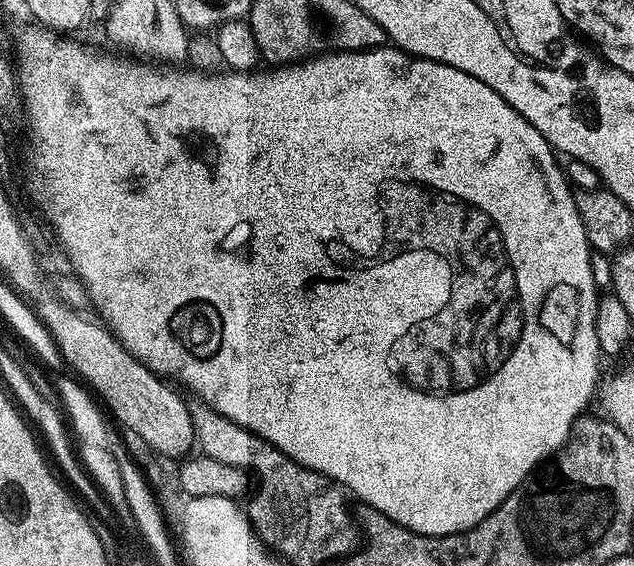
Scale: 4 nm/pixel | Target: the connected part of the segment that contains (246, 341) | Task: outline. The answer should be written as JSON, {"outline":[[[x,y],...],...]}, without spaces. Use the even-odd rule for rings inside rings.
{"outline":[[[379,47],[379,48],[376,48],[376,49],[368,49],[368,50],[365,50],[365,51],[326,51],[326,52],[323,52],[323,53],[322,53],[322,54],[321,54],[321,55],[314,55],[314,56],[311,56],[311,57],[310,57],[310,58],[309,58],[309,59],[302,59],[302,60],[299,60],[299,61],[298,61],[298,62],[297,62],[297,63],[282,63],[282,64],[279,64],[279,65],[278,65],[278,66],[277,66],[277,67],[274,67],[274,68],[270,68],[270,69],[266,69],[266,70],[264,70],[264,71],[263,71],[263,73],[258,73],[258,72],[259,72],[259,71],[234,71],[234,72],[231,72],[231,73],[230,73],[230,74],[229,74],[229,75],[230,75],[230,76],[231,76],[231,77],[205,77],[205,72],[202,72],[202,71],[200,71],[200,72],[198,72],[198,73],[154,73],[154,69],[134,69],[134,65],[118,65],[118,61],[102,61],[102,65],[94,65],[94,69],[86,69],[86,77],[70,77],[70,81],[74,81],[74,85],[62,85],[62,77],[54,77],[54,93],[42,93],[42,97],[38,97],[38,93],[34,93],[34,97],[30,97],[30,117],[31,117],[31,119],[33,119],[33,120],[34,120],[34,126],[32,126],[32,128],[34,128],[34,133],[35,133],[35,135],[36,135],[36,139],[37,139],[37,140],[38,140],[38,143],[39,143],[39,149],[40,149],[40,152],[39,152],[39,153],[38,153],[38,158],[39,158],[39,162],[38,162],[38,163],[37,163],[37,169],[38,169],[38,181],[39,181],[39,192],[40,192],[40,195],[41,195],[41,202],[42,202],[42,204],[43,204],[43,208],[46,208],[46,209],[47,209],[47,214],[48,214],[48,216],[49,216],[49,217],[50,217],[50,218],[51,218],[51,221],[54,221],[54,225],[57,225],[57,228],[58,228],[58,233],[59,233],[59,234],[61,234],[61,238],[62,238],[62,242],[65,242],[65,248],[64,248],[64,250],[69,250],[69,253],[70,253],[70,257],[72,257],[72,258],[73,258],[73,262],[74,262],[74,266],[77,266],[77,270],[78,270],[78,274],[81,274],[81,278],[83,278],[83,279],[84,279],[84,285],[85,285],[85,286],[86,286],[86,287],[88,287],[88,295],[87,295],[87,302],[89,302],[89,304],[90,304],[90,305],[91,305],[91,306],[92,306],[92,309],[93,309],[93,312],[94,312],[94,313],[95,313],[95,314],[97,314],[97,316],[98,316],[98,317],[99,317],[99,318],[100,318],[100,321],[101,321],[101,324],[102,324],[102,325],[103,325],[103,326],[105,326],[105,327],[106,327],[106,329],[108,329],[108,330],[109,330],[109,334],[110,334],[110,336],[112,336],[112,337],[113,337],[113,338],[115,338],[115,339],[120,339],[120,341],[121,341],[121,343],[122,343],[122,345],[124,345],[124,346],[126,346],[126,347],[128,347],[128,349],[129,349],[129,351],[130,351],[130,353],[132,353],[132,354],[133,354],[133,357],[134,357],[134,358],[135,358],[135,360],[137,360],[137,361],[138,361],[138,362],[139,362],[139,364],[141,364],[141,365],[142,365],[142,366],[144,366],[144,368],[148,368],[148,369],[150,369],[150,370],[151,370],[151,372],[153,372],[153,373],[155,373],[155,374],[157,374],[157,375],[158,375],[158,377],[160,377],[160,378],[162,378],[162,379],[169,379],[169,380],[170,380],[170,381],[171,381],[171,382],[174,382],[174,383],[177,383],[177,382],[176,382],[176,381],[179,381],[179,383],[180,383],[180,384],[182,384],[182,385],[183,385],[183,387],[182,387],[182,386],[181,386],[181,388],[182,388],[182,389],[183,389],[183,390],[186,390],[186,389],[191,389],[191,391],[192,391],[192,392],[194,392],[194,393],[195,393],[195,395],[196,395],[196,396],[198,396],[198,397],[199,397],[199,399],[200,399],[200,400],[202,400],[202,401],[199,401],[199,402],[201,402],[201,404],[202,404],[202,405],[203,405],[203,406],[206,406],[206,407],[209,407],[209,408],[210,408],[210,409],[212,409],[212,410],[213,410],[213,411],[214,411],[214,412],[215,412],[215,413],[218,413],[218,414],[219,414],[219,416],[221,416],[221,417],[223,417],[223,418],[224,418],[224,419],[226,419],[226,420],[228,420],[228,421],[231,421],[231,422],[232,422],[232,423],[234,423],[234,424],[236,424],[236,425],[238,425],[238,426],[239,426],[239,427],[240,427],[240,428],[241,428],[241,429],[246,429],[246,430],[247,430],[247,432],[249,432],[249,433],[252,433],[252,434],[254,434],[254,436],[256,436],[256,437],[258,437],[258,438],[259,438],[259,440],[261,440],[261,441],[266,441],[266,442],[267,442],[267,444],[269,444],[269,445],[271,445],[271,446],[272,446],[272,447],[274,447],[274,448],[276,448],[276,449],[279,449],[279,450],[280,450],[280,451],[281,451],[281,452],[282,452],[282,453],[283,453],[283,454],[284,454],[284,456],[286,456],[286,457],[289,457],[289,458],[290,458],[290,460],[292,460],[292,461],[294,461],[294,462],[295,462],[295,463],[297,463],[297,464],[298,464],[298,465],[302,465],[302,466],[303,466],[303,467],[305,467],[305,468],[306,468],[306,469],[311,469],[311,470],[312,470],[312,471],[314,471],[314,472],[316,472],[316,473],[319,473],[319,475],[321,475],[321,476],[322,476],[322,477],[327,477],[327,479],[328,479],[328,480],[329,480],[329,481],[332,481],[332,482],[334,482],[334,484],[335,484],[335,485],[337,485],[337,486],[339,486],[339,487],[341,487],[341,488],[342,488],[342,489],[343,489],[343,490],[345,490],[345,492],[346,492],[346,493],[347,493],[347,494],[350,494],[350,493],[355,493],[355,495],[356,495],[356,496],[358,496],[358,497],[359,497],[359,499],[360,499],[360,500],[362,500],[362,501],[363,501],[363,503],[364,503],[364,504],[366,504],[366,505],[371,505],[371,507],[372,507],[372,508],[374,508],[374,510],[373,510],[373,512],[374,512],[374,513],[375,513],[375,514],[378,514],[378,515],[381,515],[381,516],[384,516],[384,517],[386,517],[386,518],[387,518],[387,519],[389,519],[389,521],[394,521],[394,522],[395,522],[395,523],[396,523],[396,524],[398,524],[398,525],[402,525],[402,526],[404,526],[404,527],[405,527],[405,529],[411,529],[411,530],[412,530],[412,531],[413,531],[413,532],[414,532],[414,533],[419,533],[419,534],[420,534],[420,535],[424,535],[424,536],[425,536],[425,537],[443,537],[443,536],[444,536],[444,535],[448,535],[448,534],[449,534],[449,533],[463,533],[463,532],[464,532],[464,531],[468,531],[468,530],[469,530],[469,529],[471,529],[471,528],[472,528],[472,527],[476,527],[476,523],[480,523],[480,522],[481,522],[481,521],[483,521],[483,519],[485,519],[485,517],[487,517],[487,515],[489,515],[489,514],[490,514],[490,513],[491,513],[491,512],[492,512],[492,511],[496,511],[496,507],[500,507],[500,503],[504,503],[504,499],[505,499],[505,498],[506,498],[506,497],[507,497],[507,496],[508,496],[508,494],[510,494],[510,493],[511,493],[511,492],[512,492],[512,491],[513,491],[513,489],[517,489],[517,488],[518,488],[518,486],[519,486],[519,485],[521,485],[521,484],[522,484],[522,482],[523,482],[523,481],[525,481],[525,480],[526,480],[526,478],[527,478],[527,477],[529,477],[529,476],[530,476],[530,474],[531,474],[531,473],[533,473],[533,472],[535,472],[535,470],[537,470],[537,469],[538,469],[538,468],[539,468],[539,466],[541,466],[541,465],[542,465],[542,464],[543,464],[543,462],[545,462],[545,461],[546,461],[546,460],[547,460],[547,458],[549,458],[549,457],[550,457],[550,456],[551,456],[551,455],[552,455],[552,454],[554,454],[554,453],[556,453],[556,452],[557,452],[557,450],[558,450],[558,448],[559,448],[559,446],[561,446],[561,445],[562,445],[562,444],[563,444],[563,442],[564,442],[564,441],[565,441],[565,439],[566,439],[566,437],[568,437],[568,436],[569,436],[569,434],[570,434],[570,428],[571,428],[571,426],[572,426],[572,425],[573,425],[573,423],[574,423],[574,421],[576,421],[576,420],[577,420],[577,419],[578,419],[578,418],[579,418],[579,417],[581,417],[581,416],[583,416],[583,413],[584,413],[584,410],[585,410],[585,409],[582,409],[582,408],[584,408],[584,407],[585,407],[585,405],[586,405],[586,404],[588,404],[588,403],[589,403],[589,401],[590,401],[590,396],[592,396],[592,395],[593,395],[593,393],[594,393],[594,396],[595,396],[595,393],[596,393],[596,384],[597,384],[597,381],[598,381],[598,378],[597,378],[597,379],[596,379],[596,377],[597,377],[597,375],[598,375],[598,371],[597,371],[597,367],[598,367],[598,357],[599,357],[599,358],[600,358],[600,346],[599,346],[599,343],[598,343],[598,336],[597,336],[597,335],[596,335],[596,333],[595,333],[595,327],[594,327],[594,325],[593,325],[593,324],[592,324],[592,323],[587,323],[587,325],[585,325],[585,323],[584,323],[584,322],[582,322],[582,313],[588,313],[588,312],[590,312],[590,314],[591,314],[591,313],[592,313],[592,312],[593,312],[593,311],[594,311],[594,310],[595,310],[595,307],[596,307],[596,296],[595,296],[595,297],[594,297],[594,269],[593,269],[593,267],[592,267],[592,266],[590,266],[590,253],[591,253],[591,254],[592,254],[592,246],[591,246],[591,244],[590,244],[590,242],[589,242],[589,240],[588,240],[588,238],[587,238],[587,235],[586,235],[586,232],[585,232],[585,231],[584,231],[584,223],[583,223],[583,222],[582,222],[582,220],[581,220],[581,219],[580,219],[580,217],[579,217],[579,215],[578,215],[578,208],[577,208],[577,207],[576,207],[576,203],[575,203],[575,202],[574,202],[574,194],[575,194],[575,192],[574,192],[574,191],[573,191],[573,190],[572,190],[572,187],[571,187],[571,184],[570,184],[570,183],[569,183],[569,182],[568,182],[568,178],[567,178],[567,176],[566,176],[566,174],[565,174],[565,172],[564,172],[564,169],[563,169],[563,166],[562,166],[562,165],[561,165],[561,164],[560,164],[560,165],[559,165],[559,166],[558,166],[558,165],[557,165],[557,163],[556,163],[556,162],[554,162],[554,158],[556,158],[556,153],[555,153],[555,151],[554,151],[554,149],[552,149],[552,148],[551,148],[551,145],[550,145],[550,144],[549,144],[549,142],[547,142],[547,141],[546,141],[546,139],[545,139],[545,137],[544,137],[544,135],[542,135],[542,134],[541,134],[541,133],[540,133],[540,131],[536,131],[536,127],[532,127],[532,123],[528,123],[528,119],[524,119],[524,118],[523,118],[523,117],[521,117],[521,115],[520,115],[520,114],[519,114],[519,113],[518,113],[518,112],[516,112],[516,110],[515,110],[515,109],[514,109],[514,108],[513,108],[513,107],[512,107],[512,106],[510,106],[510,104],[508,104],[508,102],[507,102],[507,101],[505,101],[505,100],[504,100],[504,99],[500,99],[500,95],[496,95],[496,91],[492,91],[492,87],[488,87],[488,86],[487,86],[487,85],[485,85],[485,84],[484,84],[484,83],[480,83],[480,79],[476,79],[476,78],[475,78],[475,77],[473,77],[473,76],[472,76],[472,75],[468,75],[468,74],[467,74],[467,73],[465,73],[465,72],[464,72],[464,71],[460,71],[460,70],[459,70],[459,69],[457,69],[457,68],[456,68],[456,67],[448,67],[448,66],[447,66],[447,65],[445,65],[445,64],[444,64],[444,63],[440,63],[440,62],[439,62],[439,61],[430,61],[430,60],[428,60],[428,58],[426,58],[426,57],[412,57],[412,56],[410,56],[410,54],[408,54],[408,53],[404,53],[404,52],[402,52],[402,50],[401,50],[401,49],[399,49],[399,48],[397,48],[397,47]]]}

